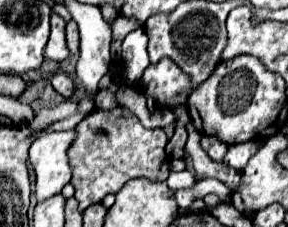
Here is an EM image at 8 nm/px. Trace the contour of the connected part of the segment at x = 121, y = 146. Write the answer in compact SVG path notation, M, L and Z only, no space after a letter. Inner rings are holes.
M115 107L111 111L95 109L75 127L75 131L77 139L69 149L69 159L73 167L71 183L75 187L79 211L85 211L93 203L101 203L109 193L117 193L133 177L147 177L151 181L165 181L169 177L165 131L145 129L125 107ZM99 129L103 131L101 135L95 133Z

